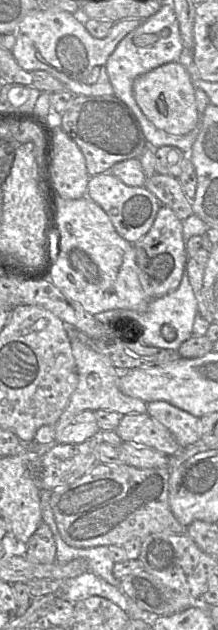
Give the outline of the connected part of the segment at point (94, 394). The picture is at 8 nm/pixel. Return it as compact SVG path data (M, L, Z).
M66 325L66 331L70 338L72 354L76 363L78 375L78 384L71 395L67 407L54 425L45 425L40 427L34 436L34 442L38 444L51 444L54 442L56 432L61 433L73 418L79 413L96 410L108 410L126 414L146 413L147 403L124 394L119 387L119 377L122 376L120 370L116 369L112 362L104 355L101 355L78 340L78 330L72 326Z

